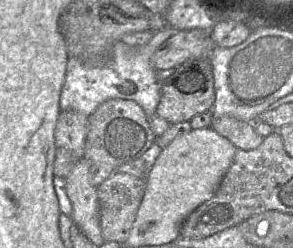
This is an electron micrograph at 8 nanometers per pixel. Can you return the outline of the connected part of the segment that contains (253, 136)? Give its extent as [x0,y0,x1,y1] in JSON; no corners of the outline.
[210,116,264,151]

